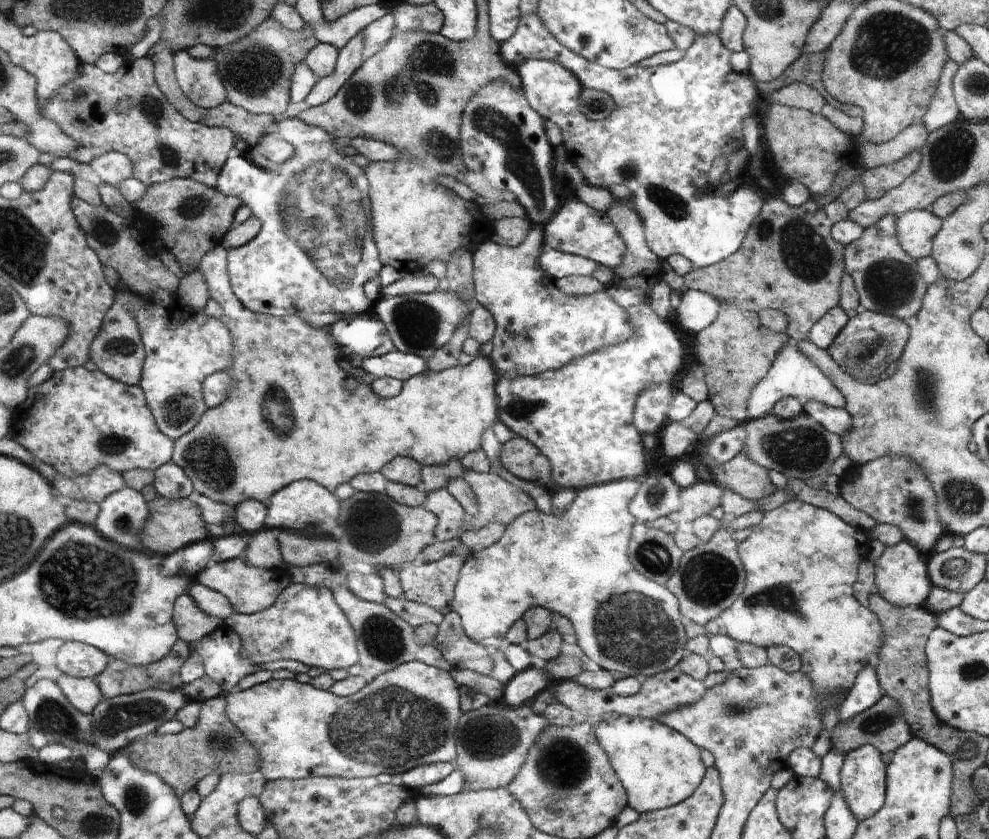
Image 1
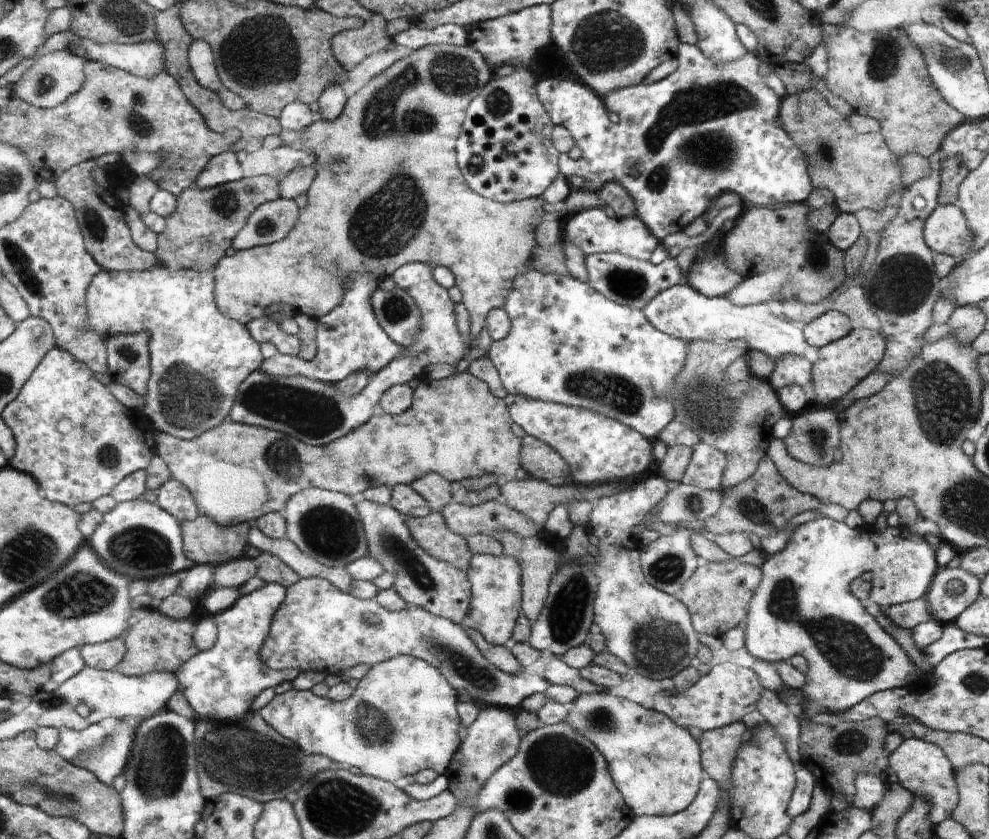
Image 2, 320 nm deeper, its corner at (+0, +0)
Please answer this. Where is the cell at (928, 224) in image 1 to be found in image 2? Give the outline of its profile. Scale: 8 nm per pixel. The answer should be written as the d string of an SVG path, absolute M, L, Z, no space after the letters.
M939 205L923 227L924 242L935 253L962 256L972 246L972 232L957 205Z

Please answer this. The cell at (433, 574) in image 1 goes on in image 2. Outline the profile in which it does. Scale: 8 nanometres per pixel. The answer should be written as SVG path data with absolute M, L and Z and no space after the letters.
M358 497L359 517L365 530L368 557L376 559L393 577L391 590L398 592L408 606L423 607L431 614L460 624L472 606L471 582L464 571L428 554L413 537L405 516L395 507L379 505Z

